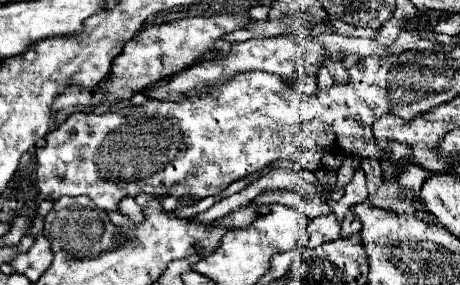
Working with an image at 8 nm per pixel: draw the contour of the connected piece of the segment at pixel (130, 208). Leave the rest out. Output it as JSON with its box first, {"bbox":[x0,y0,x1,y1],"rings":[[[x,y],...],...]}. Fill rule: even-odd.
{"bbox":[119,198,143,222],"rings":[[[125,198],[121,204],[119,204],[119,212],[123,214],[123,216],[127,216],[131,222],[139,222],[141,218],[143,218],[143,212],[141,212],[141,208],[137,206],[137,202],[135,202],[135,198]]]}

